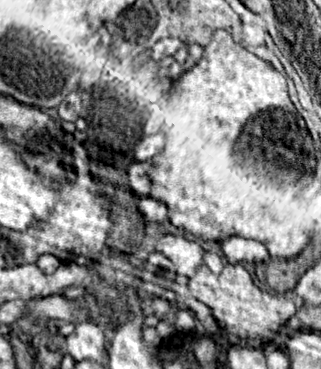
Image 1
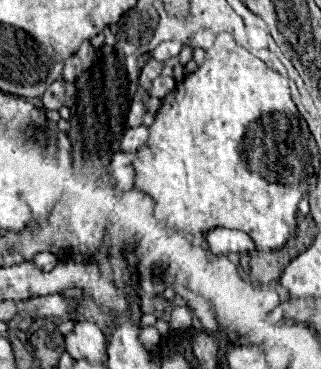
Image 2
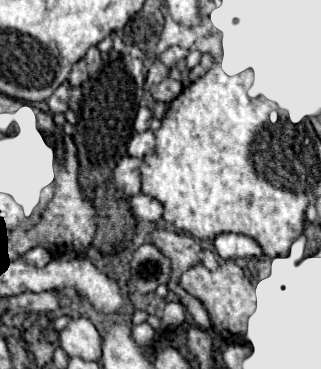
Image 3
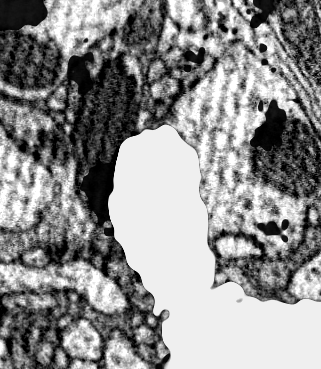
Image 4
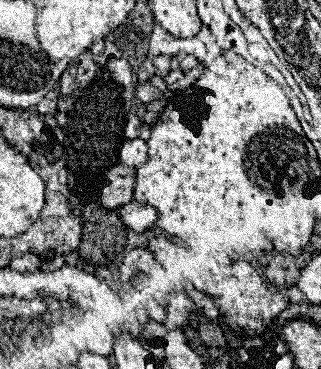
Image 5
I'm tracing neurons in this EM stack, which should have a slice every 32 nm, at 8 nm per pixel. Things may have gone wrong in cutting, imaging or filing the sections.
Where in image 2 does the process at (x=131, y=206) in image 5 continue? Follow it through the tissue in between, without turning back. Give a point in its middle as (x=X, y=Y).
(x=138, y=206)

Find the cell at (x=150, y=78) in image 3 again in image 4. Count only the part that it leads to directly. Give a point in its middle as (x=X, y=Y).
(x=156, y=69)

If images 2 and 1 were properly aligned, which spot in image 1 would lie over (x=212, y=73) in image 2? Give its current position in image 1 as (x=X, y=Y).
(x=209, y=71)

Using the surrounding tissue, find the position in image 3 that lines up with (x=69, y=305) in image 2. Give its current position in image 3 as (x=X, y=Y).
(x=63, y=301)

